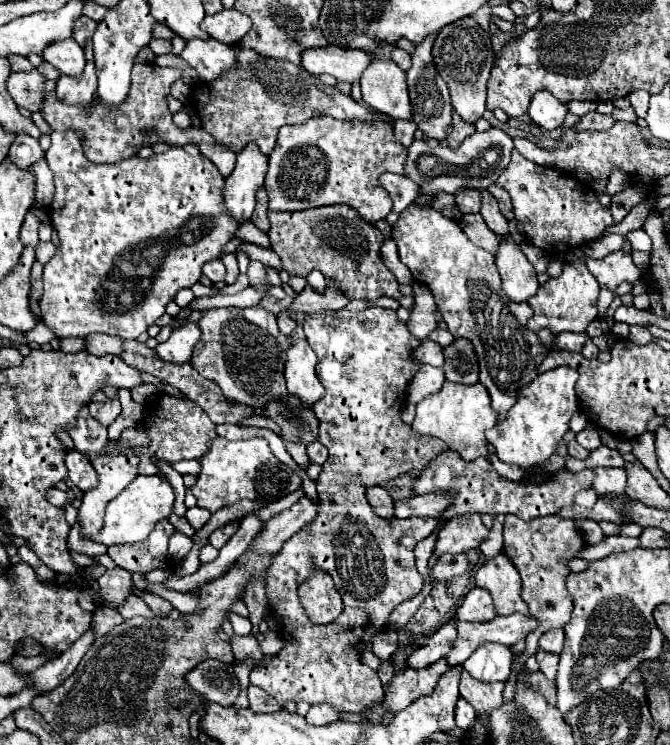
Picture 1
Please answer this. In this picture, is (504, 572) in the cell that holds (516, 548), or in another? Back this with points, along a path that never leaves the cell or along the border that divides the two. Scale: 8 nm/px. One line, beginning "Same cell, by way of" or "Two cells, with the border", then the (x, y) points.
Two cells, with the border (502, 552), (512, 561), (512, 565), (518, 570), (521, 577), (521, 596), (528, 604), (529, 616)

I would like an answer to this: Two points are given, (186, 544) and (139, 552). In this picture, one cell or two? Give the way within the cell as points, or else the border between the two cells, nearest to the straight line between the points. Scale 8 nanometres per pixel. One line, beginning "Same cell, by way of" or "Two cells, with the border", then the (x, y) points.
Two cells, with the border (174, 565), (174, 563), (171, 562), (171, 559), (167, 556), (167, 554), (169, 549), (170, 537), (177, 531)

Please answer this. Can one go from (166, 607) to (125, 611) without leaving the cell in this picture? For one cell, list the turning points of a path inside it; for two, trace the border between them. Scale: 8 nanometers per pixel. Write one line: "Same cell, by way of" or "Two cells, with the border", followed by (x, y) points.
Two cells, with the border (131, 594), (143, 599), (155, 617)

